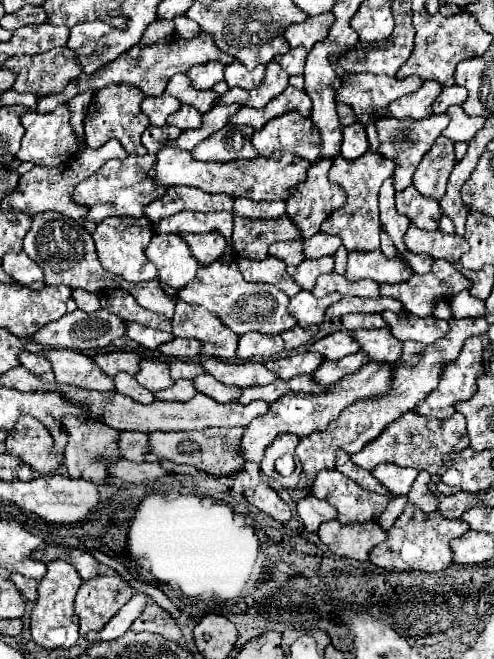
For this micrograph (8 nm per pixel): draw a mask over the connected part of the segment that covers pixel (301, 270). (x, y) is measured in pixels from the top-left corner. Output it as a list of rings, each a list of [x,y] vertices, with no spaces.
[[[321,257],[321,259],[313,259],[313,261],[301,261],[295,267],[287,267],[287,273],[295,279],[295,283],[301,289],[311,291],[317,277],[323,273],[331,273],[333,271],[333,257]]]

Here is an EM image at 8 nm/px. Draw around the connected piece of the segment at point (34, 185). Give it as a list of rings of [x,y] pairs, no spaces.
[[[113,139],[113,141],[107,141],[99,149],[87,147],[79,155],[71,157],[71,161],[67,161],[67,165],[59,165],[55,169],[43,169],[43,167],[37,165],[29,173],[19,177],[17,189],[1,201],[1,209],[3,209],[3,213],[19,211],[19,213],[27,213],[27,215],[35,215],[35,213],[43,213],[43,211],[57,211],[57,213],[63,213],[63,215],[67,215],[71,219],[79,219],[79,217],[87,215],[87,209],[83,205],[75,205],[71,201],[71,193],[73,193],[75,185],[79,185],[83,179],[87,179],[91,173],[95,173],[105,161],[109,161],[109,159],[125,159],[125,157],[127,157],[125,149],[121,147],[119,141]]]

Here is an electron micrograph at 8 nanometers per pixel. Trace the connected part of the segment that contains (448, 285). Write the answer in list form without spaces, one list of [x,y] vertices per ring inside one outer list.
[[[437,259],[429,273],[413,275],[399,285],[381,285],[379,293],[395,297],[407,313],[427,317],[433,311],[433,297],[449,299],[461,289],[469,289],[471,281],[465,279],[449,261]]]

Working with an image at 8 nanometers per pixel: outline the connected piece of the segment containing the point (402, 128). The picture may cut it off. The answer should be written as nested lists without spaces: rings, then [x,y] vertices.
[[[431,115],[431,117],[425,117],[421,121],[413,121],[413,119],[405,119],[405,121],[399,121],[399,119],[391,119],[391,117],[383,117],[375,123],[377,127],[377,133],[379,133],[379,153],[391,161],[397,163],[395,167],[395,191],[403,191],[405,187],[411,185],[413,181],[413,173],[417,169],[417,165],[421,163],[423,155],[431,149],[431,145],[435,143],[435,139],[441,135],[441,131],[447,127],[449,123],[449,117],[447,115]]]

